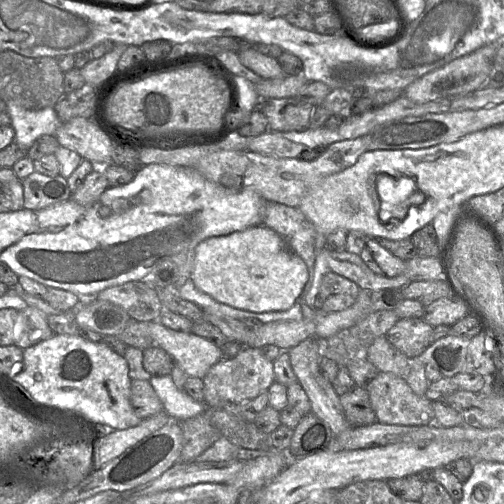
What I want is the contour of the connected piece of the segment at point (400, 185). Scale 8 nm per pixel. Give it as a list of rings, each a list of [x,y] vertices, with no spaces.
[[[381,174],[376,180],[376,190],[381,202],[379,216],[385,224],[391,217],[392,209],[399,209],[399,206],[417,191],[417,186],[412,177]]]

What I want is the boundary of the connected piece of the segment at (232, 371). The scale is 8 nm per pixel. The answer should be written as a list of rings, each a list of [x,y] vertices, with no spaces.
[[[243,347],[233,358],[222,357],[209,369],[203,381],[205,405],[238,405],[269,390],[275,382],[274,363],[266,358],[262,348]]]

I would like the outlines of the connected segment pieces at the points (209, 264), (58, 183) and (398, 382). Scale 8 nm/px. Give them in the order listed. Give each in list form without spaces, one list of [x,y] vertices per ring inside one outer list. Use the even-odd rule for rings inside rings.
[[[264,225],[202,241],[195,249],[191,274],[195,287],[217,302],[255,313],[290,309],[299,300],[308,278],[308,267],[303,259],[287,248],[284,239],[277,232]]]
[[[33,172],[21,180],[24,194],[23,209],[41,210],[71,198],[71,191],[65,178],[50,177]]]
[[[378,372],[365,389],[379,423],[413,426],[434,422],[432,400],[416,395],[403,378]]]

